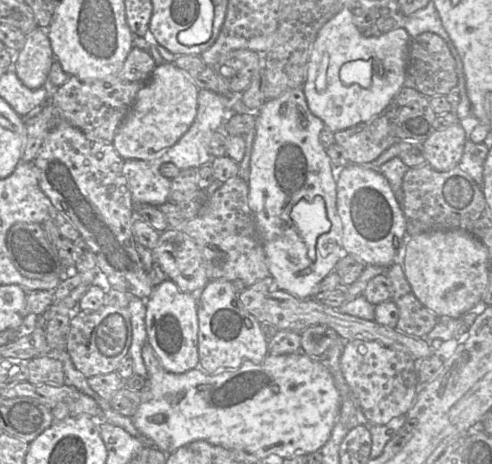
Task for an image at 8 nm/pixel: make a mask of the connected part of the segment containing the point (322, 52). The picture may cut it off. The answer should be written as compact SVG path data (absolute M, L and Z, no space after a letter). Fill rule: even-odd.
M344 8L319 30L310 50L306 80L303 85L310 112L322 120L332 132L368 122L380 115L403 87L407 76L408 48L411 37L399 26L380 36L365 37L353 23L353 9ZM354 60L370 60L373 64L371 86L345 85L340 80L340 68Z

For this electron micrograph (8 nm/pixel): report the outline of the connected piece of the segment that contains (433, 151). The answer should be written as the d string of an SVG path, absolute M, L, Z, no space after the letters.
M458 122L444 130L435 130L423 143L426 164L439 172L459 165L467 135Z

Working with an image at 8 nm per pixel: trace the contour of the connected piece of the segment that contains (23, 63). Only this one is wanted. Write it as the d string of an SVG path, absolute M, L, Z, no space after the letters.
M38 27L26 36L23 48L14 52L13 69L27 88L35 90L47 82L54 60L47 31Z

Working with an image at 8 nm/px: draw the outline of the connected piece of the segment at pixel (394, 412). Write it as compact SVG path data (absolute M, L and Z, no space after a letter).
M378 341L345 342L340 357L341 370L371 424L387 424L412 408L421 387L417 375L419 361L409 352L389 348Z

